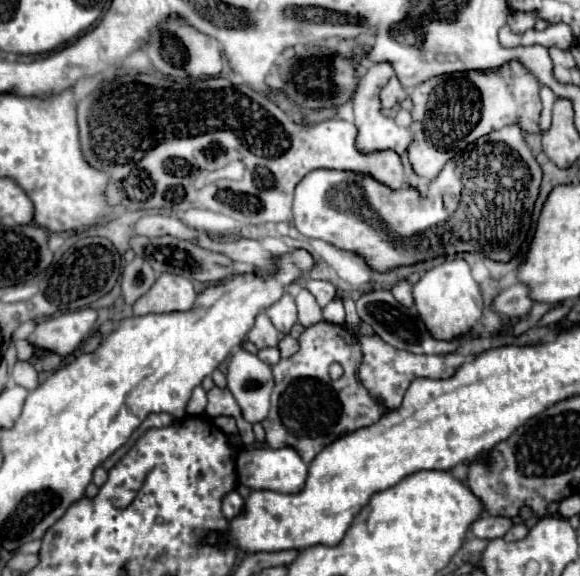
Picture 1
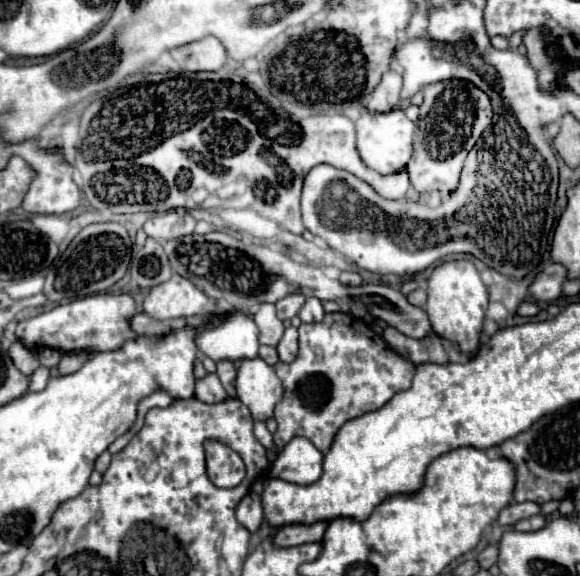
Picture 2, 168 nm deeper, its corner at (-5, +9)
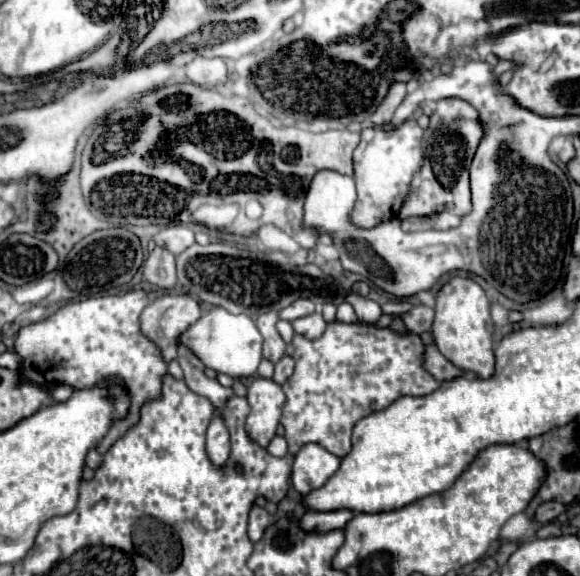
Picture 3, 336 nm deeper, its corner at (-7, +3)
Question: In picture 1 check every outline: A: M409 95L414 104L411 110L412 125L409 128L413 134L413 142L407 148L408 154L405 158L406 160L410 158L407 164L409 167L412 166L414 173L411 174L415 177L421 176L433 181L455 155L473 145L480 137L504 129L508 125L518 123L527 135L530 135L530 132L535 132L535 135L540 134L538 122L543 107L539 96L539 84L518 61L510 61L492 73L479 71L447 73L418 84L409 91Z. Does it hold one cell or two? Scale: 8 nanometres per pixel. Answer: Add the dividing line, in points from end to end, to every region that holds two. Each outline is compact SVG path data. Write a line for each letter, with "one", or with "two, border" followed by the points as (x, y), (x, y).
A: one

